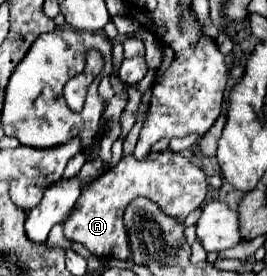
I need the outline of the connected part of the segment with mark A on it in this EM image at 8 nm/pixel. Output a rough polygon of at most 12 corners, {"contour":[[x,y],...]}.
{"contour":[[181,154],[123,160],[95,178],[65,220],[91,254],[130,257],[123,212],[155,200],[185,220],[207,194]]}

